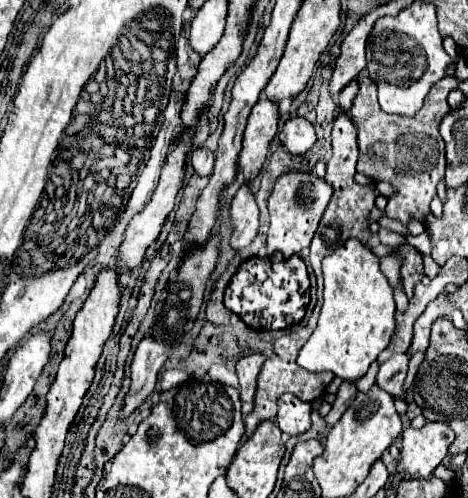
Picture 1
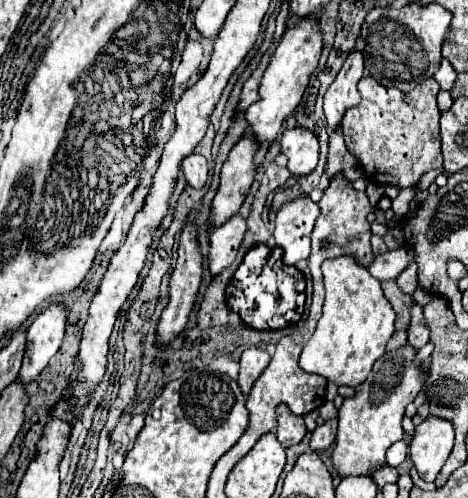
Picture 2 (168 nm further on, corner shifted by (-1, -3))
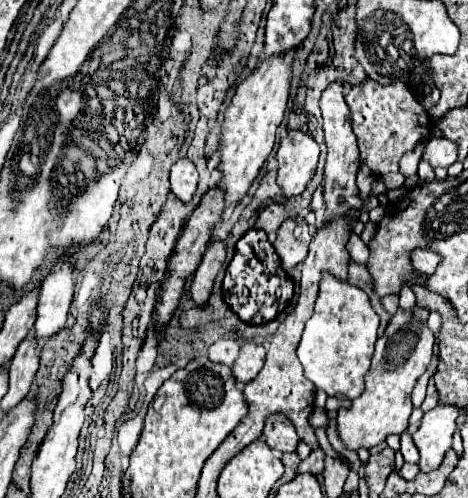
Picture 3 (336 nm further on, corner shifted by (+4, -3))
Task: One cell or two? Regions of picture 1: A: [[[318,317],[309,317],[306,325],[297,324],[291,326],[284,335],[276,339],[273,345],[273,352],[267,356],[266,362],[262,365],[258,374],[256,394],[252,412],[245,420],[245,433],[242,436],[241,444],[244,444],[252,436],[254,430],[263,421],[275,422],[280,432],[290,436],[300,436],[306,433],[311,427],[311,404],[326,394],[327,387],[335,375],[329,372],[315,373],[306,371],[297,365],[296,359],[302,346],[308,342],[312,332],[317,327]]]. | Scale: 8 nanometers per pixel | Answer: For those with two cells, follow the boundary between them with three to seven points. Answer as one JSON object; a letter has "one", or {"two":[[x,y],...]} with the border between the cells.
{"A":{"two":[[309,403],[290,392],[282,394],[276,400],[275,421]]}}

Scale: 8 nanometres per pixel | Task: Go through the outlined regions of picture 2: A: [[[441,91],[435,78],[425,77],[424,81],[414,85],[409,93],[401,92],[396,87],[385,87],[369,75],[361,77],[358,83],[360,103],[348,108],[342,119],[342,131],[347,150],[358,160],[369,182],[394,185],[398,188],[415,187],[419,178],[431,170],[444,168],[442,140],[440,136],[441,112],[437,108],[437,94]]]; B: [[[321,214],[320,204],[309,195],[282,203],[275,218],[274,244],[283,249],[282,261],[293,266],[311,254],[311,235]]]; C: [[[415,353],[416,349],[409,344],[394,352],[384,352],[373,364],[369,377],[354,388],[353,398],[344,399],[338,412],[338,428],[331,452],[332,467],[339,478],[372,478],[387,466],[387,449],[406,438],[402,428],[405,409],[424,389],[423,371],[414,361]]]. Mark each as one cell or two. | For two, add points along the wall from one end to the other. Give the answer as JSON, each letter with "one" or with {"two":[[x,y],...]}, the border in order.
{"A":"one","B":"one","C":"one"}

